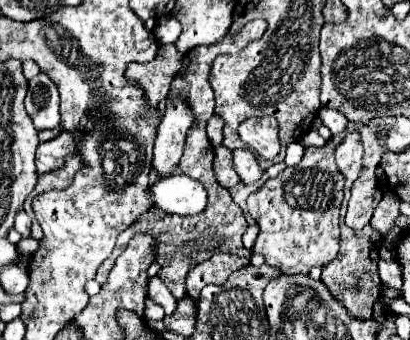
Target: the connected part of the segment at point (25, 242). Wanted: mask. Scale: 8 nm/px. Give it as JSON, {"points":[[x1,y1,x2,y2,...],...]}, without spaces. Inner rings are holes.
{"points":[[22,237,18,243,16,243,16,251,20,251,22,255,32,255,36,251,36,245,38,241,34,237]]}

